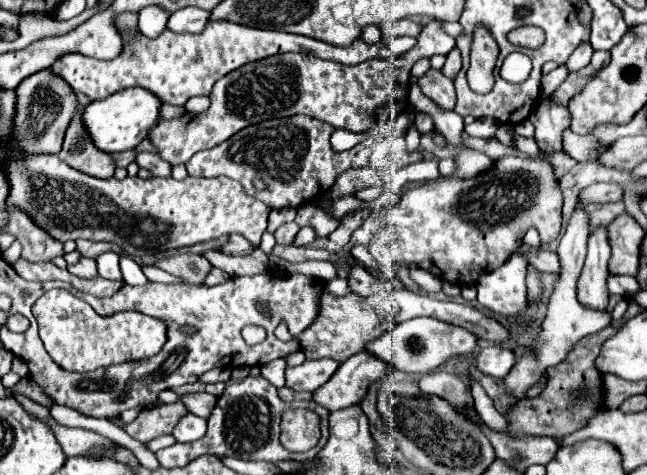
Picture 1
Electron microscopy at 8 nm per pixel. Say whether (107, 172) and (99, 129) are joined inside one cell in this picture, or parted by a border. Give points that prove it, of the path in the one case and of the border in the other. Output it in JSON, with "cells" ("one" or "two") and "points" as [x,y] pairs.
{"cells":"two","points":[[85,108],[83,121],[94,144],[100,150],[112,154]]}

